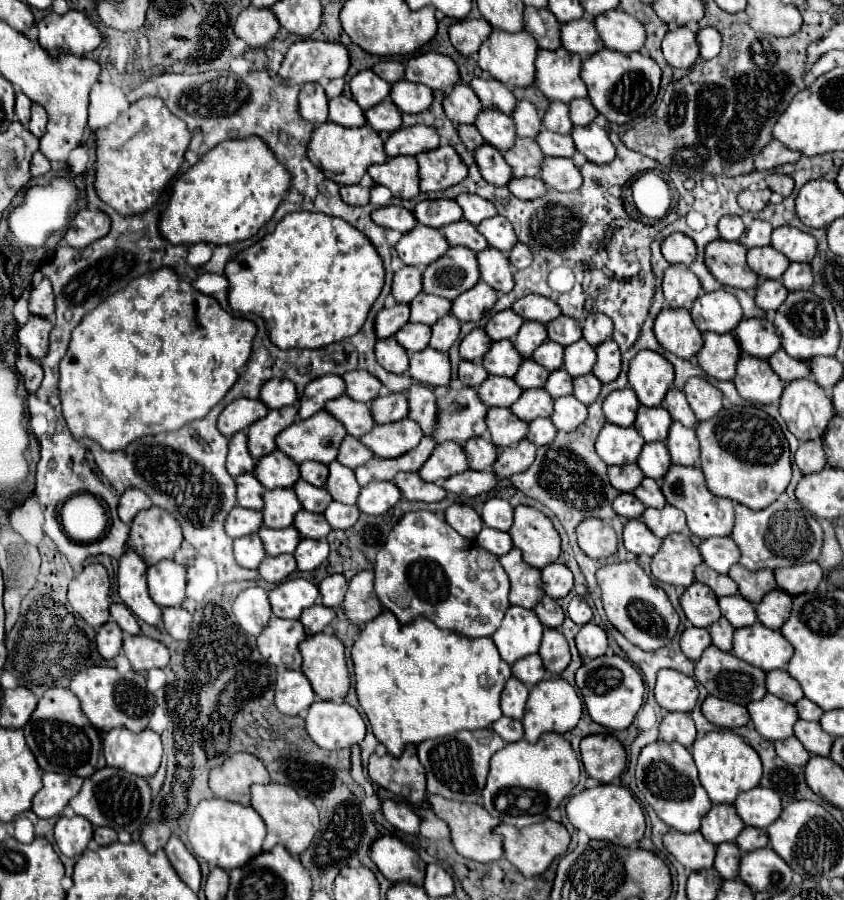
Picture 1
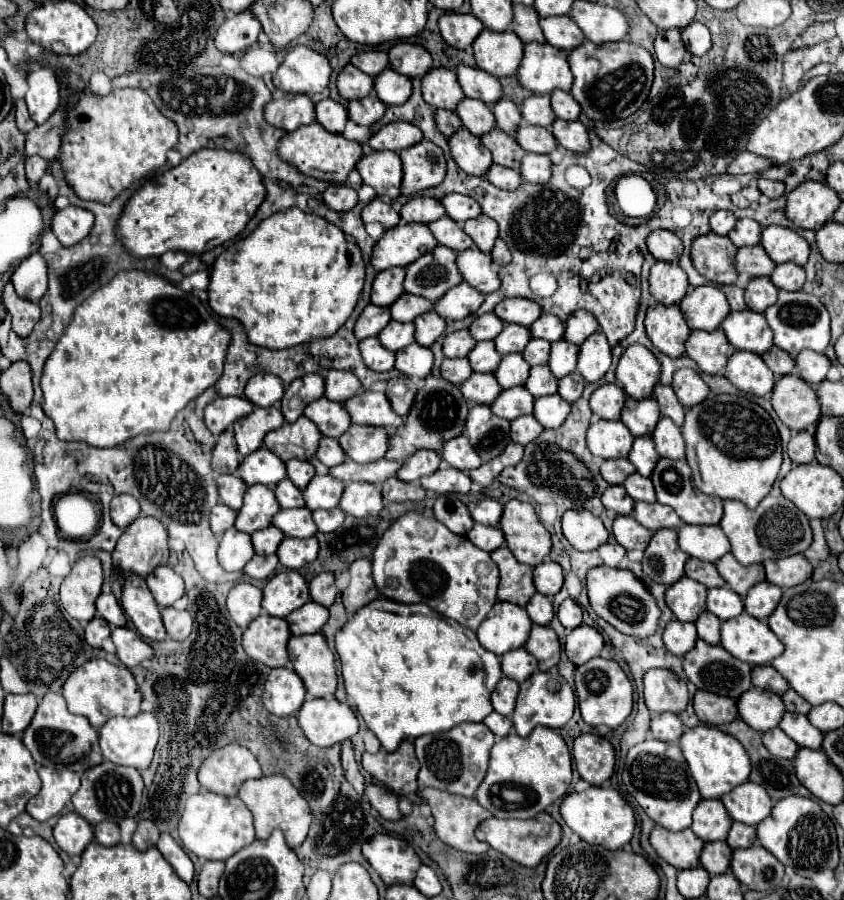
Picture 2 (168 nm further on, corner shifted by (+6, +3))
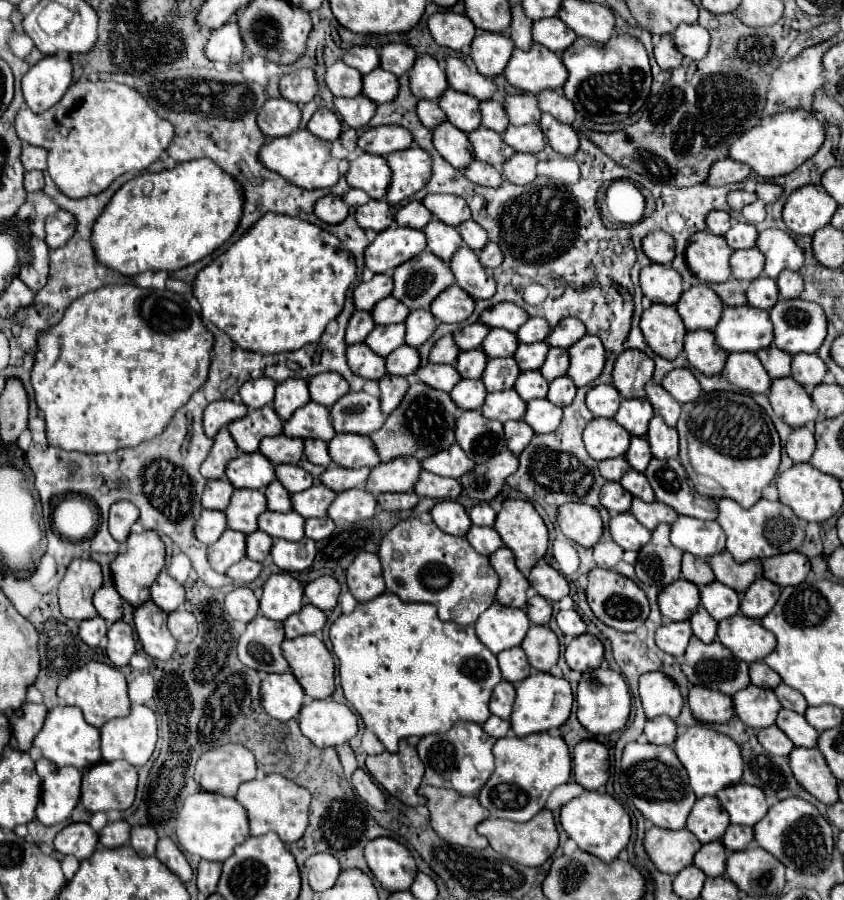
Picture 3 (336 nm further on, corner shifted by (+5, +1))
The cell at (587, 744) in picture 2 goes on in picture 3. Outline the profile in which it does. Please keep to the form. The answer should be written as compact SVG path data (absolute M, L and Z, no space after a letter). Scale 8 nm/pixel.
M596 739L580 741L574 747L574 777L588 791L604 787L610 777L608 747Z

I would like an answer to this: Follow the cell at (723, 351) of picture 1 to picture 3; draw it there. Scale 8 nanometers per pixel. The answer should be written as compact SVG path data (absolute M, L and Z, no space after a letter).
M688 331L684 337L684 351L694 369L704 375L720 375L728 353L722 347L716 347L716 337L712 331Z

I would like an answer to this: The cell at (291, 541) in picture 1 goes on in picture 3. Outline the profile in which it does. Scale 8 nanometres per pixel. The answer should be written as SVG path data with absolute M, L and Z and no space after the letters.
M254 531L252 535L246 537L246 557L262 563L272 549L272 537L268 537L268 533L264 531Z

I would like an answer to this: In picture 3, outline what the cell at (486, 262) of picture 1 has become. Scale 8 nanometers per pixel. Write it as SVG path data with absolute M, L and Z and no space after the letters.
M460 247L450 261L450 269L456 277L456 283L468 291L474 299L488 299L496 293L494 277L480 265L478 255L470 247Z

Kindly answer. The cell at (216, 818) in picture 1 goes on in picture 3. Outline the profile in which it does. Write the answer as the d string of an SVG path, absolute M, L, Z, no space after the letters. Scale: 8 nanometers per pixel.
M198 791L186 799L180 811L176 821L176 835L184 851L206 861L226 861L232 855L234 847L250 837L248 813L234 797Z

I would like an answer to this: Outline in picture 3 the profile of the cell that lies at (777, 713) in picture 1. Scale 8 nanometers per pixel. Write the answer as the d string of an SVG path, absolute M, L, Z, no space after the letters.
M748 685L744 691L738 691L732 701L738 719L752 729L764 729L774 725L776 715L782 709L772 689L760 689L754 685Z

